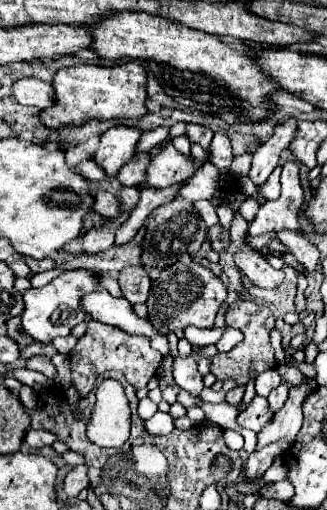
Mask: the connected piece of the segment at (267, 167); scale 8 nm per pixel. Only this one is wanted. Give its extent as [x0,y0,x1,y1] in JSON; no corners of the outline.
[249,118,297,184]

